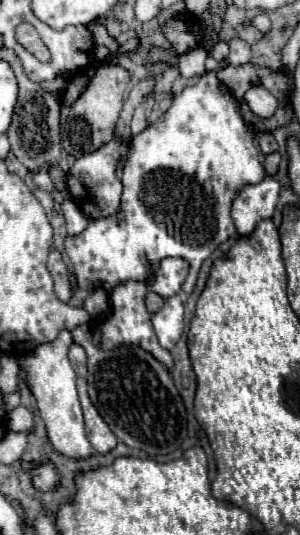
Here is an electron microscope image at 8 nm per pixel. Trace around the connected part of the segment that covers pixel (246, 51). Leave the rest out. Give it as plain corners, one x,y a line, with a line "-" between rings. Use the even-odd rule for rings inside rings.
231,38
227,44
229,44
229,54
219,62
219,64
221,64
221,68
223,68
223,66
227,66
227,64
241,66
241,64
251,62
251,46
249,46
245,40

